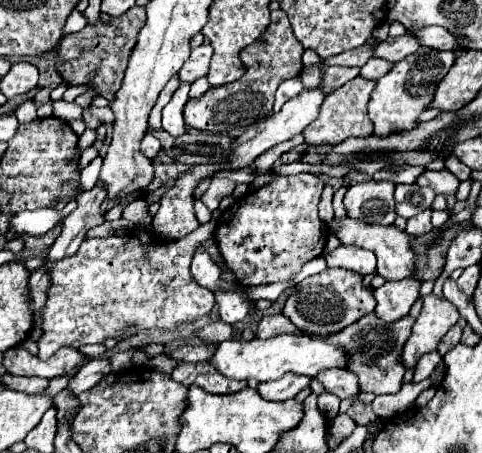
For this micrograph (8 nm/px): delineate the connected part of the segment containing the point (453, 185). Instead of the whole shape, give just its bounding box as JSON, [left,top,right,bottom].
[417,170,459,196]

